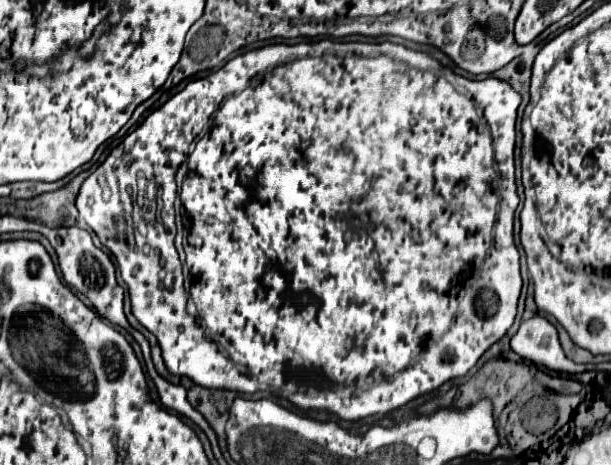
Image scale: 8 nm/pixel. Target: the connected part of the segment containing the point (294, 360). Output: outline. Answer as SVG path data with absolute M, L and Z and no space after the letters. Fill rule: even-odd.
M321 40L293 46L271 44L239 54L217 72L189 82L179 94L149 114L145 122L137 126L117 148L113 148L107 160L81 184L77 210L87 226L97 234L101 244L115 256L121 280L127 284L131 296L133 316L151 334L155 334L165 366L171 374L187 376L205 388L223 388L249 394L261 390L271 394L281 392L279 396L299 396L293 398L293 402L299 402L301 408L321 408L337 414L343 420L385 414L425 392L439 388L443 382L455 376L465 376L477 364L483 352L505 336L515 320L517 300L523 284L519 274L519 252L513 242L513 212L519 204L513 166L515 118L519 104L521 96L509 84L493 76L481 82L465 80L450 68L439 64L429 52L413 52L391 42L341 44L333 40ZM191 140L197 140L197 144L189 154ZM185 158L189 172L181 188L181 200L191 232L185 254L193 276L191 298L197 306L197 318L187 312L181 260L173 244L177 234L173 214L173 200L177 196L175 174ZM469 276L471 290L467 290L465 284ZM219 298L223 298L221 304L217 304Z

